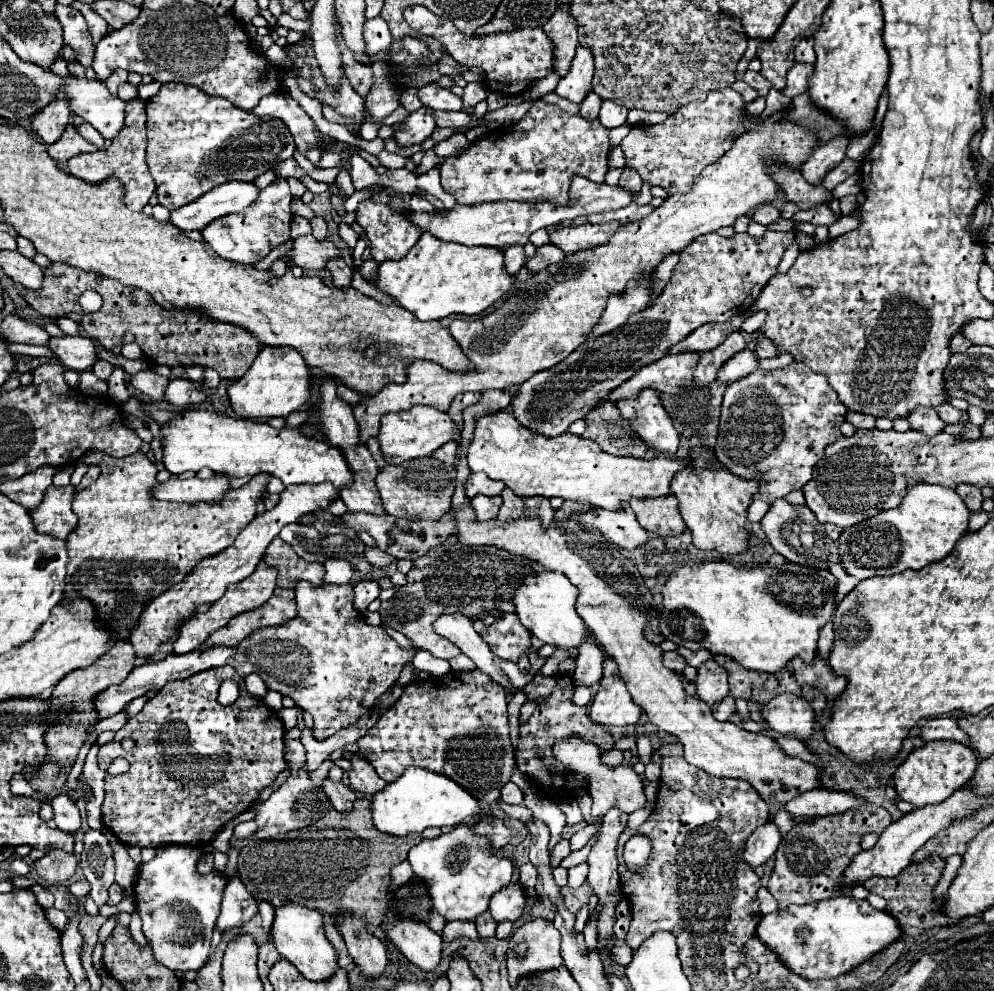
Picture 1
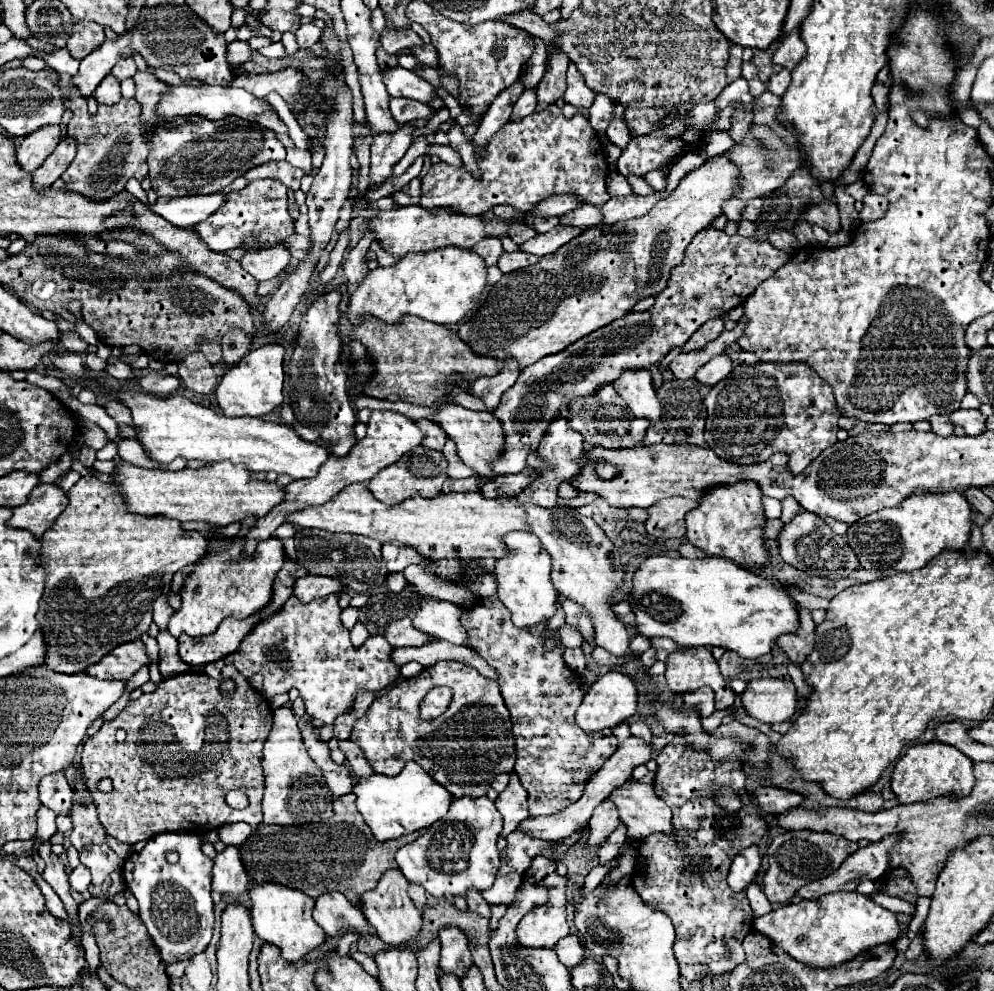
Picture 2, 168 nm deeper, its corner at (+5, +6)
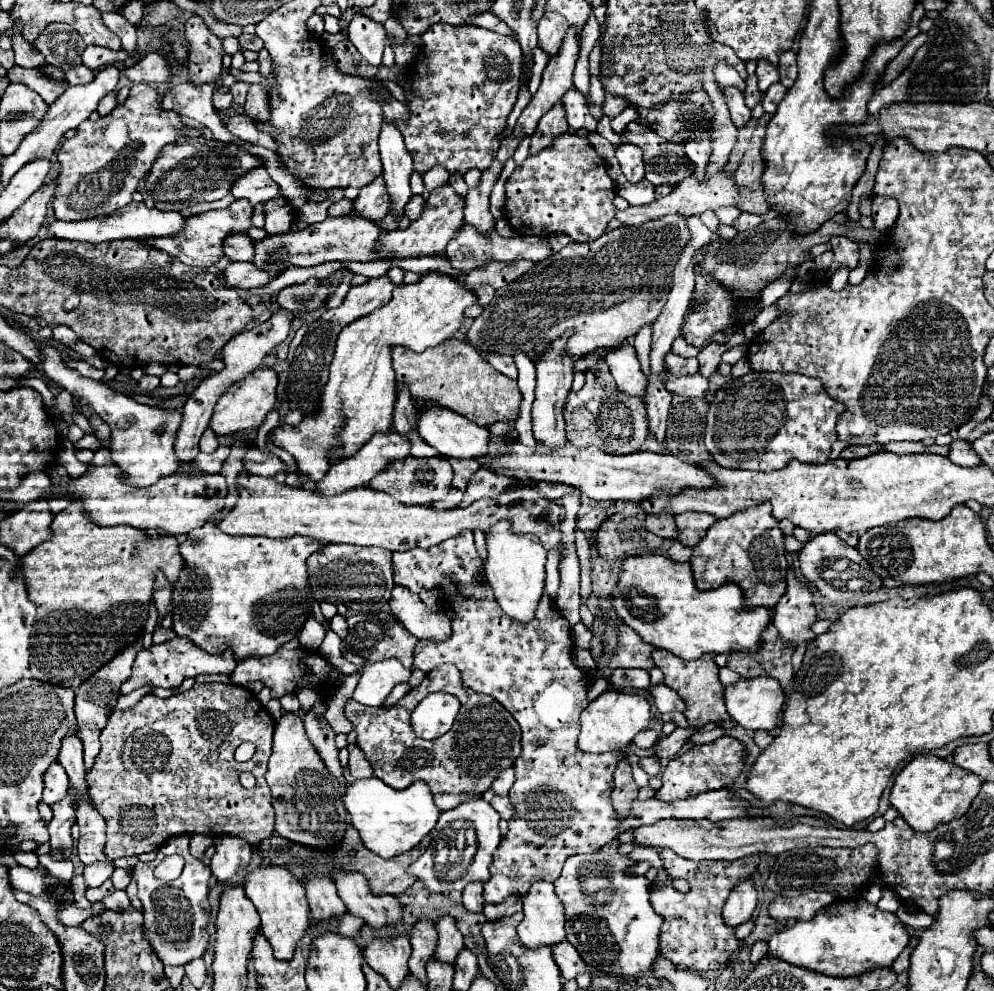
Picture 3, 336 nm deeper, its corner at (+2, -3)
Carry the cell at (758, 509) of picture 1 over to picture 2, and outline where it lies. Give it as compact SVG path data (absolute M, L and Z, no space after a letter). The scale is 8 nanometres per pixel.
M764 498L764 512L768 518L780 518L780 512L782 512L782 506L778 500L774 498Z

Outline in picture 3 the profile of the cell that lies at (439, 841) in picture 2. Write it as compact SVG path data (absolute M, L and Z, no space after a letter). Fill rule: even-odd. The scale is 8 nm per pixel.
M471 799L461 803L459 807L441 813L437 827L429 833L431 845L425 853L407 867L407 873L417 877L429 891L449 893L451 889L463 891L467 883L487 883L489 865L493 863L495 849L501 843L499 833L499 815L485 799ZM441 879L457 879L457 881L441 881Z

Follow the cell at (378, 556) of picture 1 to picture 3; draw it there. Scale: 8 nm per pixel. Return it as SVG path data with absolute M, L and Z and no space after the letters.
M463 531L457 537L445 539L439 545L427 549L409 549L403 553L393 553L393 577L397 585L409 587L413 593L419 593L423 587L441 587L445 599L453 605L447 605L445 611L451 617L453 633L447 641L419 641L415 647L415 663L417 669L435 669L443 663L453 663L463 677L463 683L473 691L481 691L485 695L495 697L519 723L521 727L521 755L515 759L515 785L509 791L511 803L517 807L517 817L509 823L509 833L501 839L501 847L495 853L491 865L491 879L485 883L483 897L487 903L499 903L511 895L525 895L533 881L555 881L561 875L561 867L571 855L579 853L595 853L599 847L611 843L619 833L629 831L641 825L653 825L659 819L677 817L677 819L709 819L709 821L723 821L723 819L737 819L737 817L753 817L763 815L765 811L759 807L749 805L731 789L717 789L707 791L691 799L681 799L673 803L663 803L659 799L637 801L633 805L631 815L627 821L617 823L613 821L613 805L611 805L611 791L613 791L613 771L621 757L619 751L611 753L583 753L577 747L579 735L579 713L589 705L587 699L587 685L591 677L581 671L573 661L573 639L571 639L571 625L567 619L551 605L547 593L543 595L537 615L529 623L517 623L509 619L499 603L495 603L493 591L489 583L479 575L481 559L473 545L473 533Z

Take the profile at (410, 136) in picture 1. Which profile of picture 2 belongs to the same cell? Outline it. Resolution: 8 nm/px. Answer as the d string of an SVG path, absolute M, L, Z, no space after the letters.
M404 124L394 134L378 134L372 142L372 160L370 160L370 186L380 186L392 176L392 168L406 154L412 144L410 132L414 126Z

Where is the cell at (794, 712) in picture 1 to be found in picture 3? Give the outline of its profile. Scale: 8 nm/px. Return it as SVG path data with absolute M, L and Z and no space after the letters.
M769 677L741 679L741 683L725 687L725 705L731 719L741 727L773 731L779 725L785 693L781 685Z

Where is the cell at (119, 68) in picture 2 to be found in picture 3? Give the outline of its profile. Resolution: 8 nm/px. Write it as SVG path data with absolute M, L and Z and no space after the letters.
M147 53L137 65L123 69L127 81L131 83L161 83L169 81L169 63L161 53Z

